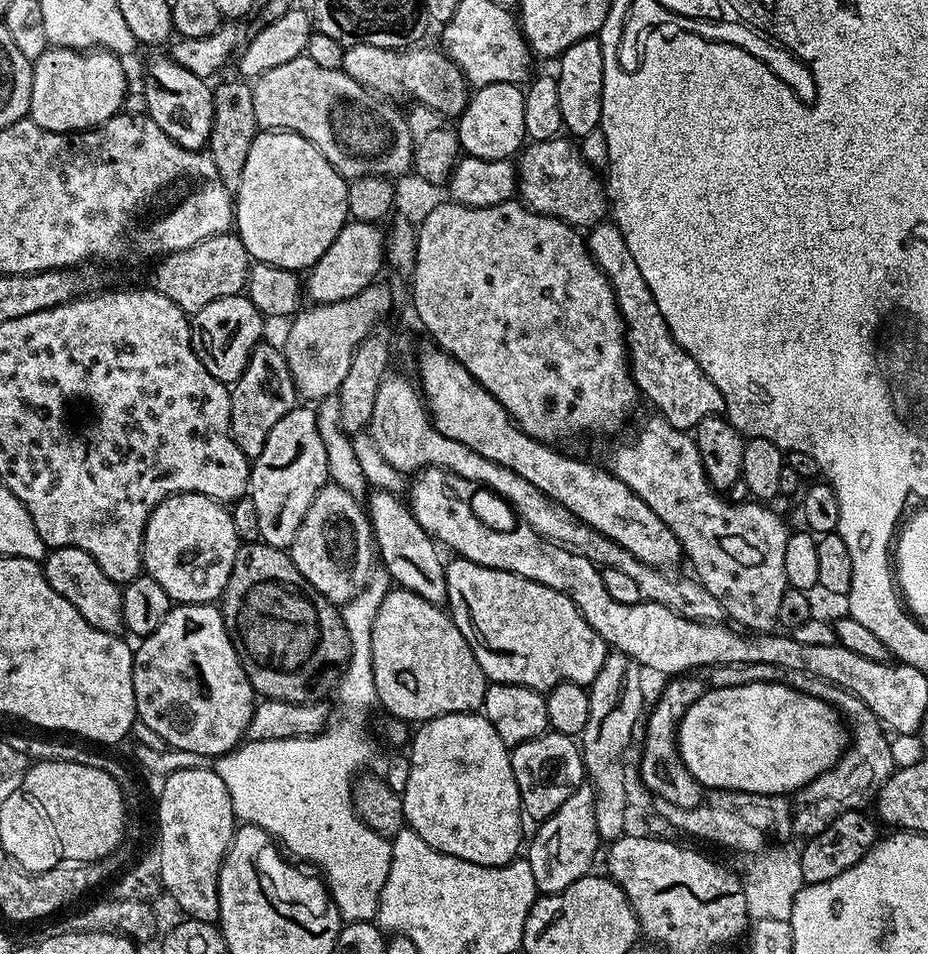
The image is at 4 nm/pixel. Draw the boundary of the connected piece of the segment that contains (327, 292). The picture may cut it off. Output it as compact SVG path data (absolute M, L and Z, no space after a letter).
M349 219L342 226L338 238L330 242L330 250L318 258L306 276L306 296L312 304L329 304L342 302L346 298L354 298L363 288L368 288L377 279L380 263L386 260L386 232L379 223Z

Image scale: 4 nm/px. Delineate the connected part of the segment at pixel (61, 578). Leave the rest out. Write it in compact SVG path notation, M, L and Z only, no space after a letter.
M54 548L45 555L42 561L44 577L90 626L94 626L103 632L119 633L124 628L124 619L122 618L122 588L106 578L106 573L102 571L102 566L86 554L86 550L77 548Z

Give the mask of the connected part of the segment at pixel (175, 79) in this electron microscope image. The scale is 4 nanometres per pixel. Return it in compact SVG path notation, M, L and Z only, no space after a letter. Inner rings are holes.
M167 55L160 56L148 64L149 80L144 84L144 100L148 103L146 115L178 146L186 150L200 150L205 147L214 126L214 102L212 101L213 89L209 81L198 78L198 74L190 74L186 66L174 62Z

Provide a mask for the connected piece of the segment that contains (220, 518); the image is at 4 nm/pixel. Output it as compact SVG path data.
M180 492L166 498L150 514L144 531L143 571L152 576L176 604L211 604L223 597L241 543L236 537L232 513L221 501L211 500L197 492Z

